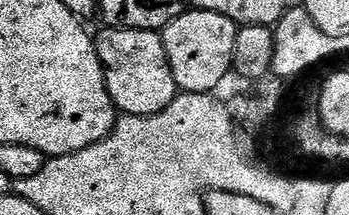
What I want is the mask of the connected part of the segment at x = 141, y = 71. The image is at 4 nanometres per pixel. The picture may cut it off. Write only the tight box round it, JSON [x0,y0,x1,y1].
[94,28,177,117]

